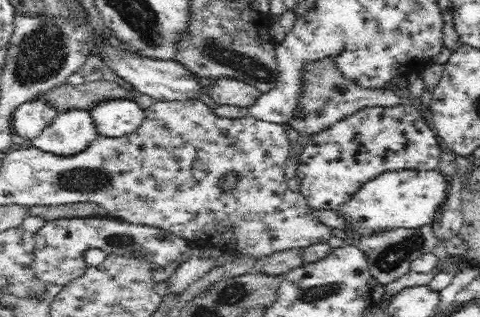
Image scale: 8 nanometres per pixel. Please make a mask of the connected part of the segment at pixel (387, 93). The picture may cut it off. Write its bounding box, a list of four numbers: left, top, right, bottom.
[284,55,404,135]

